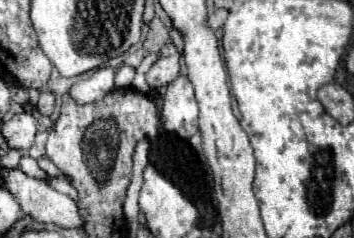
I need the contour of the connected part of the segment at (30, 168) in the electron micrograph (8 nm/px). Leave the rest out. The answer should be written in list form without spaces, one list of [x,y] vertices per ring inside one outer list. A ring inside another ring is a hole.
[[[23,156],[21,162],[19,162],[19,168],[21,168],[27,176],[33,176],[33,178],[45,178],[45,176],[47,176],[47,174],[37,166],[35,158],[31,158],[31,156]]]

